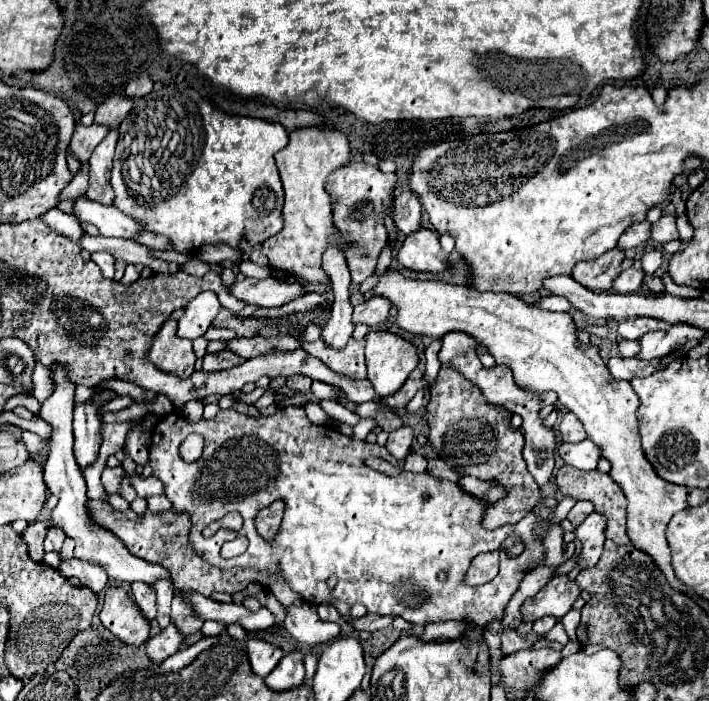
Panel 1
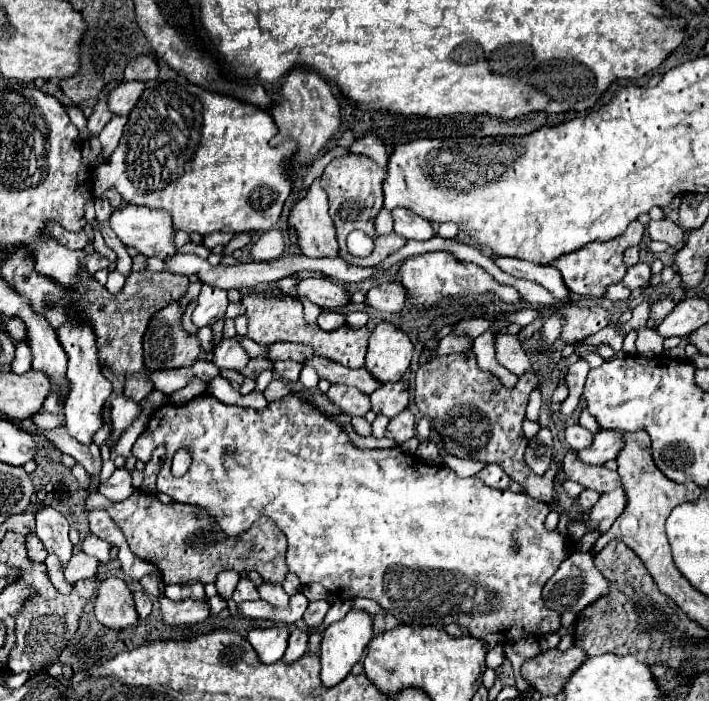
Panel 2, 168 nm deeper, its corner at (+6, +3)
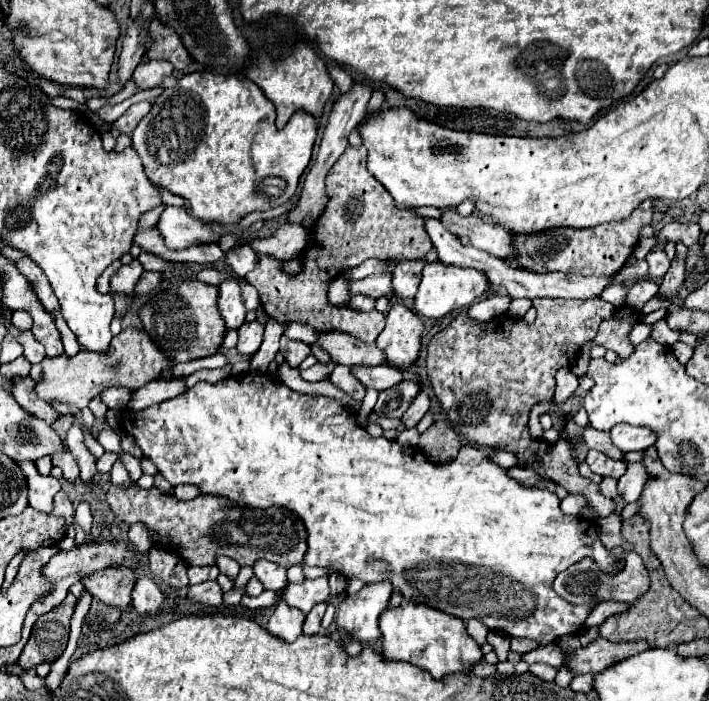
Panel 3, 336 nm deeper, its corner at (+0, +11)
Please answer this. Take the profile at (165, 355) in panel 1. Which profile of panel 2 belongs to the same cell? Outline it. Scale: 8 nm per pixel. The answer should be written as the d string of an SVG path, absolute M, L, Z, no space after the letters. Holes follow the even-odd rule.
M169 303L167 307L163 307L161 311L157 311L151 321L149 327L143 335L143 357L145 357L145 367L149 371L155 369L179 369L179 367L163 367L163 365L181 365L181 367L191 367L201 353L201 343L197 339L197 335L189 335L183 325L181 325L181 317L183 317L183 309L179 303Z

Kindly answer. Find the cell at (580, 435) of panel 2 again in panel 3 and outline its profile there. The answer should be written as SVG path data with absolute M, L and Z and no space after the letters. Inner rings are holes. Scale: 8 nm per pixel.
M587 425L587 427L583 429L583 441L587 443L589 449L607 453L607 455L613 457L613 459L623 459L623 453L611 443L609 433L605 433L605 431L597 431L597 429L593 429L591 425Z

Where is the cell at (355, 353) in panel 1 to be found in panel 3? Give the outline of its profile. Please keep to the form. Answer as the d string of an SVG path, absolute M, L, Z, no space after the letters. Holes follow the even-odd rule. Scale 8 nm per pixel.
M363 145L347 147L331 167L325 183L329 205L317 221L315 231L311 231L311 241L303 249L303 273L297 277L285 275L279 269L281 263L277 259L259 255L261 265L247 273L245 279L259 291L267 317L277 323L305 323L317 333L343 331L359 337L359 341L375 343L377 335L385 327L385 315L379 311L361 313L331 307L327 301L327 283L365 259L421 259L429 253L431 239L423 229L423 217L413 215L409 209L397 209L389 191L367 171L367 149Z

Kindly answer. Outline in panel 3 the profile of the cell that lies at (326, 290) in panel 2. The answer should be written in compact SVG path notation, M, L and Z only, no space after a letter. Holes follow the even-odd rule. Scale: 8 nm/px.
M389 273L387 275L369 275L365 279L351 279L347 283L347 289L349 289L349 297L353 295L365 295L365 297L381 297L381 295L393 295L393 289L391 289L391 277Z

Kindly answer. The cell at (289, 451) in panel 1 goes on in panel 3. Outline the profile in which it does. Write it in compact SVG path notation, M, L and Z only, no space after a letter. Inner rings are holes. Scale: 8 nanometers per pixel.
M247 373L243 377L227 377L219 383L207 383L199 381L195 387L191 387L187 393L177 395L173 399L167 399L163 403L157 403L153 407L147 407L143 411L125 411L121 417L123 429L135 437L137 445L143 451L143 457L151 459L161 475L171 485L195 485L203 495L219 495L235 505L241 507L253 507L253 509L269 509L269 507L285 507L293 513L297 513L307 529L307 553L305 553L305 565L311 567L325 567L333 569L345 579L361 579L363 583L379 583L379 581L391 581L393 589L399 591L407 601L421 603L433 609L439 609L443 613L449 613L453 617L459 617L463 621L475 617L481 623L485 623L491 631L505 633L509 637L527 637L531 641L537 641L539 645L547 645L557 641L557 637L575 633L581 629L581 623L593 609L593 605L571 605L563 601L553 591L553 579L565 571L569 565L581 561L583 557L591 557L597 561L597 565L607 571L615 573L621 567L615 567L615 557L601 545L597 527L591 521L579 521L579 517L563 515L559 509L559 497L545 489L525 487L511 479L507 471L495 463L491 463L487 457L491 449L485 447L473 447L463 445L455 461L451 463L439 463L435 465L425 455L421 455L419 447L403 447L395 441L387 441L385 437L371 437L363 427L357 425L355 415L345 411L337 401L327 397L313 397L313 395L301 395L291 391L281 381L273 381L271 375L261 373Z

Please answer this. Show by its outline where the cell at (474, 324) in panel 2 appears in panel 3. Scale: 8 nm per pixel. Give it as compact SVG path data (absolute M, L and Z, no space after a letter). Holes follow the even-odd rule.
M525 298L513 299L507 311L507 315L515 319L522 319L531 306L531 300Z

